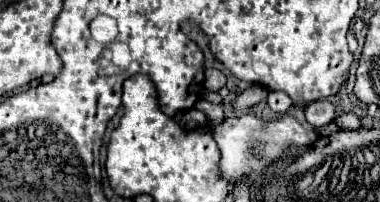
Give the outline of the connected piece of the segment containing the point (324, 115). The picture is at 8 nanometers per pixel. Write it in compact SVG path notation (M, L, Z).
M320 100L320 102L310 102L306 108L304 108L304 116L306 116L306 122L312 124L314 128L320 128L324 124L330 124L336 116L336 108L332 102L328 100Z

